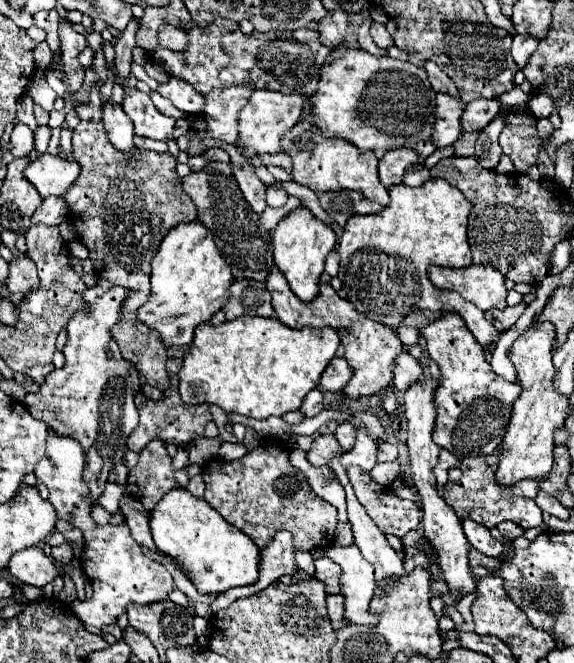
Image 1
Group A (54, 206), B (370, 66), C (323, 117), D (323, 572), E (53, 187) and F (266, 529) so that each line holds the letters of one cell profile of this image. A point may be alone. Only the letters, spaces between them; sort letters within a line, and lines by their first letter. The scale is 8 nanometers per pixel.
A
B C
D
E
F

